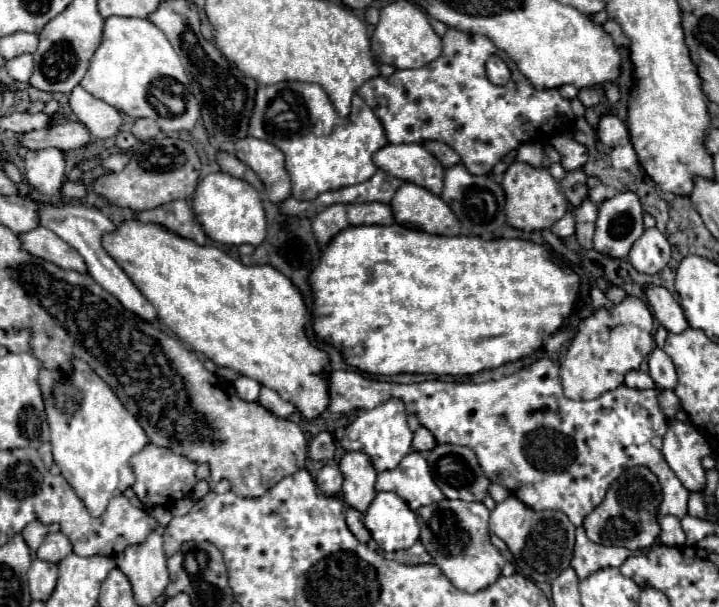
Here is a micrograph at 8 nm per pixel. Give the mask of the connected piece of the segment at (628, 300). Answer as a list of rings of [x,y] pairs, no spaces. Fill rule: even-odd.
[[[627,295],[621,303],[609,309],[601,307],[593,315],[581,319],[571,347],[561,363],[563,391],[569,399],[595,399],[605,391],[617,389],[623,377],[639,369],[641,361],[653,349],[653,315],[645,301]]]

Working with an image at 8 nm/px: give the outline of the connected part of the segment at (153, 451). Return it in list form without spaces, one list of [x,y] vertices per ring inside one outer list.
[[[147,443],[143,451],[131,457],[131,467],[137,477],[133,491],[143,505],[173,505],[177,499],[187,497],[193,485],[197,483],[197,477],[195,477],[197,463],[195,461],[183,455],[177,455],[167,447],[157,447],[153,443]]]

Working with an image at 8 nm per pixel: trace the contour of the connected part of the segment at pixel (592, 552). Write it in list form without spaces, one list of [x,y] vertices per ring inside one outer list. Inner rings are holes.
[[[583,527],[577,529],[577,543],[575,543],[575,557],[571,567],[575,569],[579,579],[589,577],[591,573],[605,569],[605,567],[619,567],[629,555],[639,555],[643,551],[629,551],[623,547],[605,547],[597,545],[587,539]]]

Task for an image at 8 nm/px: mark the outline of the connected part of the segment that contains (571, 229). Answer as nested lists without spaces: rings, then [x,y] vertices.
[[[569,209],[565,215],[563,215],[563,219],[559,219],[553,227],[551,227],[551,231],[557,235],[557,237],[569,237],[569,235],[573,235],[575,233],[575,215],[573,215],[573,211]]]

